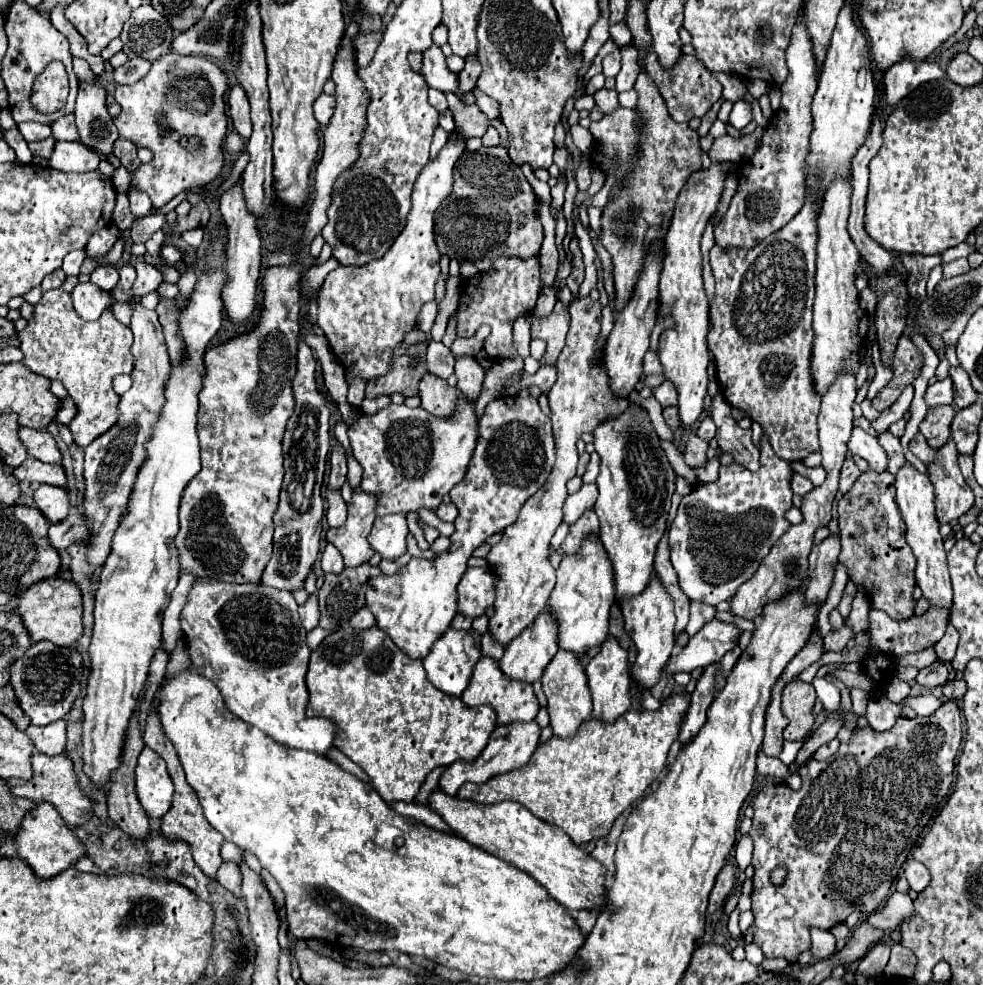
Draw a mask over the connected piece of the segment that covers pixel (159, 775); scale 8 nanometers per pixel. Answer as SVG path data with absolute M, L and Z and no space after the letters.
M144 747L136 767L136 795L150 819L162 819L172 805L174 785L168 777L164 761Z

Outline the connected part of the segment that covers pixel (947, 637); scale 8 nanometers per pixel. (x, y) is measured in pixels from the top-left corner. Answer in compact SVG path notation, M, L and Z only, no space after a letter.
M948 625L944 637L934 647L934 651L938 655L938 661L950 663L954 659L954 655L956 655L956 647L958 647L958 633L956 633L956 629L952 625Z

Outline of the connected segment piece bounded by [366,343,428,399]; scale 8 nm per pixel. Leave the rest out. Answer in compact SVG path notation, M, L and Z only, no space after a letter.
M426 343L410 345L400 359L392 361L392 373L378 377L366 385L366 397L376 399L380 395L402 393L404 397L418 395L418 383L426 373Z

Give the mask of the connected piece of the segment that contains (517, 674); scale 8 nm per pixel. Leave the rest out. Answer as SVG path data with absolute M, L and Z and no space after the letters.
M544 611L516 641L506 647L498 665L508 679L532 685L542 677L556 651L556 623Z

